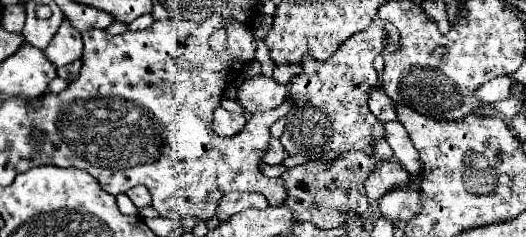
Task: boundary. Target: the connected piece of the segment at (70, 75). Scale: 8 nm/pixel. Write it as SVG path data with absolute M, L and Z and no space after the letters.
M80 59L70 63L70 65L66 65L66 67L58 67L58 77L66 79L66 81L74 81L80 75L80 67L82 67Z

